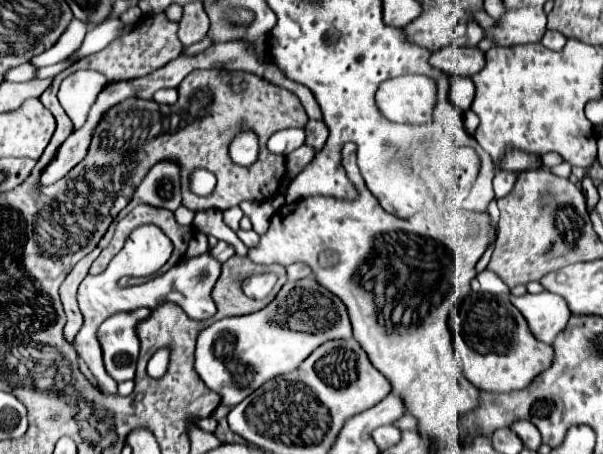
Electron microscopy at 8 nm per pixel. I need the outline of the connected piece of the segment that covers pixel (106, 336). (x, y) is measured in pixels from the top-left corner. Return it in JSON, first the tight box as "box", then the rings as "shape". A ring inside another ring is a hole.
{"box":[98,308,152,382],"shape":[[[140,308],[126,314],[114,314],[100,326],[98,340],[104,352],[104,364],[116,382],[134,378],[140,342],[136,336],[136,328],[150,314],[152,312],[148,308]]]}

